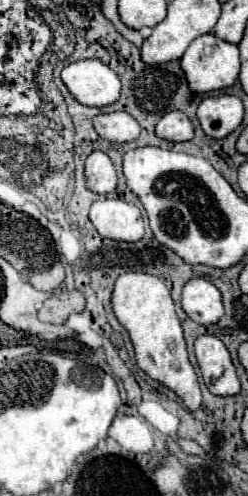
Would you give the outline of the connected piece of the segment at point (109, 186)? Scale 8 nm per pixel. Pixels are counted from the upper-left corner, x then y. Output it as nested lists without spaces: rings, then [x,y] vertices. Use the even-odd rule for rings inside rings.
[[[94,150],[86,158],[84,176],[86,176],[86,188],[96,194],[110,194],[116,188],[116,168],[108,158],[108,154],[100,150]]]

